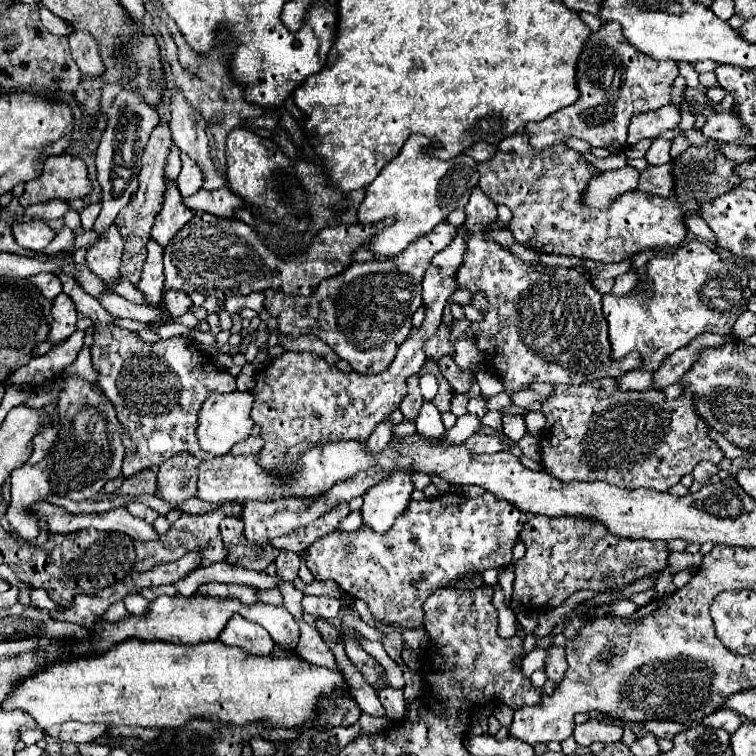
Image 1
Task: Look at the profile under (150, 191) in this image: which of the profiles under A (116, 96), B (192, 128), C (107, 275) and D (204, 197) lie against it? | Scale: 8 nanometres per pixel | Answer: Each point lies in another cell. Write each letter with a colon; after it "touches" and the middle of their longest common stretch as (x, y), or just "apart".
A: touches (139, 172)
B: touches (171, 133)
C: touches (122, 248)
D: apart

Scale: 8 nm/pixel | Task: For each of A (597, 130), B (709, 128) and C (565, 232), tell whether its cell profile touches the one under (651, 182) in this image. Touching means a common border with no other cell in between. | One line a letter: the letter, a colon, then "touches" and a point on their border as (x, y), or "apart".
A: apart
B: apart
C: touches (662, 196)

